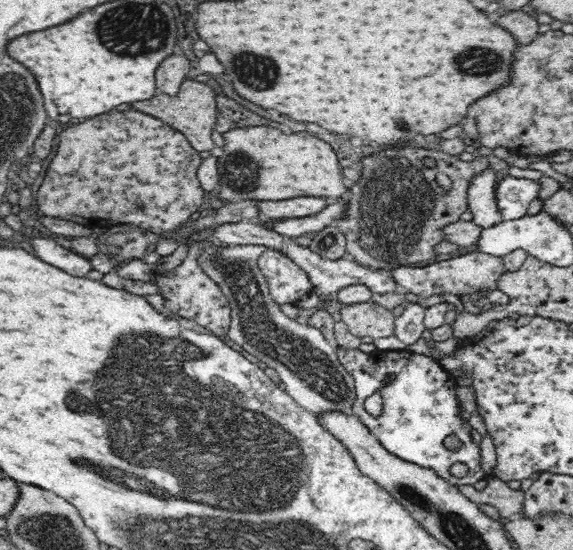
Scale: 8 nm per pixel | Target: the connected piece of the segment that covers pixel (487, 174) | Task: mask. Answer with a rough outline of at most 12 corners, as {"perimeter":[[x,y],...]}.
{"perimeter":[[497,171],[476,173],[467,188],[471,221],[482,229],[501,216],[496,204]]}

